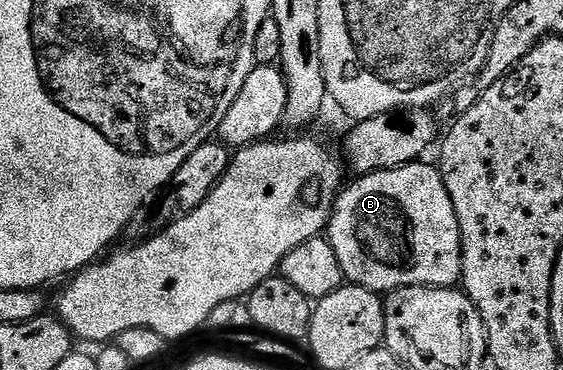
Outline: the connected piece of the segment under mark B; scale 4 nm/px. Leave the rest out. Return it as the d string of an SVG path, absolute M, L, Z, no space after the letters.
M413 162L404 164L400 168L387 168L377 172L365 172L355 177L353 184L345 183L341 187L336 203L332 205L332 216L328 219L326 239L328 245L334 250L338 258L338 266L342 266L345 281L369 288L377 294L395 292L397 288L413 288L426 286L427 288L451 288L461 283L460 271L462 270L462 242L458 230L458 216L454 214L454 202L450 202L450 194L440 177L440 169L435 163Z

